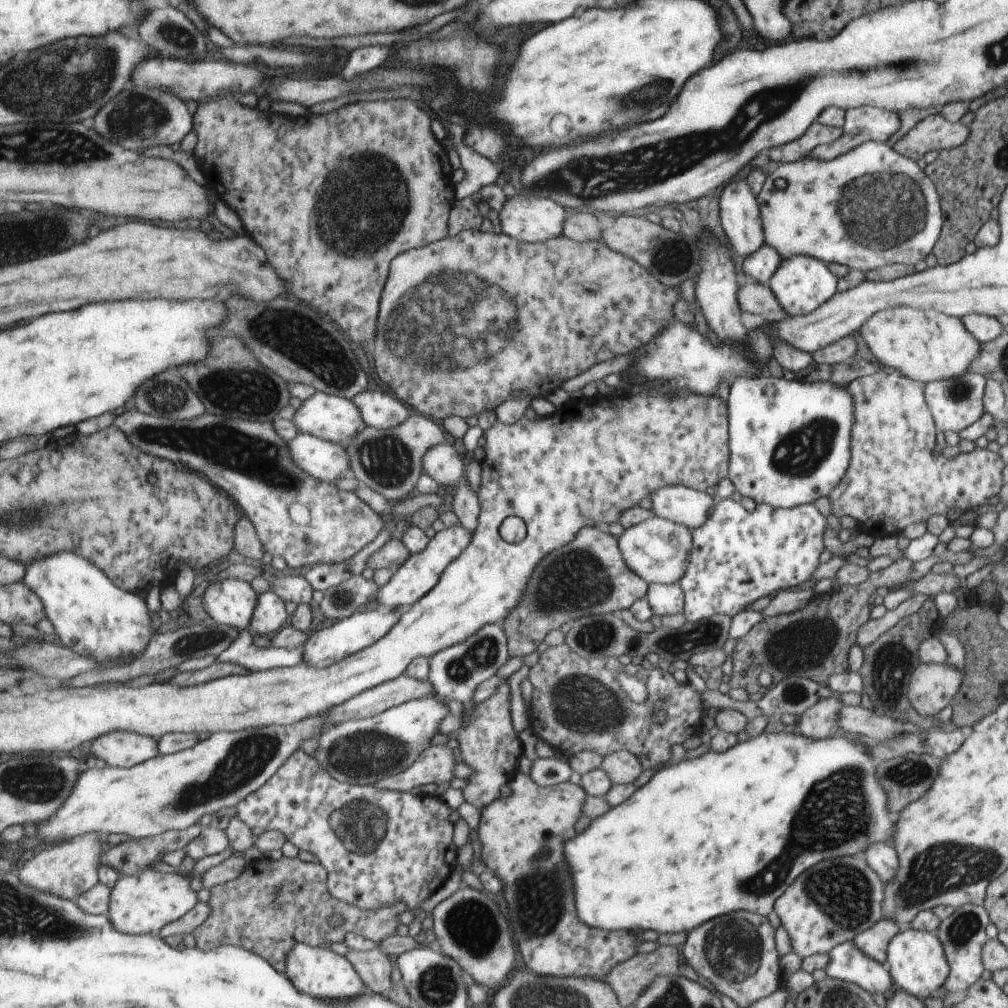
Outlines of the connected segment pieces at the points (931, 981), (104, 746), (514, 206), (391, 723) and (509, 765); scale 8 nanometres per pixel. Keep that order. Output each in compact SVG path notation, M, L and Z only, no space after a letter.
M909 929L900 931L888 944L887 961L889 976L895 988L919 996L925 1000L933 990L937 990L948 978L948 964L945 964L945 954L934 933Z
M115 731L91 742L91 754L109 766L128 769L159 755L157 741L138 732Z
M518 193L511 196L509 200L505 199L503 208L498 214L501 232L523 243L547 242L547 240L556 239L558 236L563 235L563 218L565 218L563 207L559 210L559 206L555 202L551 202L550 198L521 196Z
M436 693L411 699L375 716L353 719L333 725L320 738L314 755L327 772L343 783L372 785L387 776L395 776L417 760L421 750L427 748L429 738L435 734L437 722L449 716L445 702Z
M507 682L499 684L497 690L487 700L475 703L471 708L469 722L465 722L453 736L459 744L461 760L473 770L473 774L466 779L467 784L461 790L464 801L482 809L492 803L499 796L499 788L507 780L511 780L517 758L521 756L521 750L515 750L519 748L519 740L515 738L515 730L511 726Z

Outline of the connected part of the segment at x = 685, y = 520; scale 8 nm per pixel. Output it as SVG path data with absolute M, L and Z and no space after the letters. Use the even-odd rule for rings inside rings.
M679 485L659 488L657 492L653 492L649 496L649 500L645 503L655 514L655 517L681 523L685 528L693 528L693 530L699 528L708 519L708 516L713 511L714 504L715 502L710 497L710 493Z

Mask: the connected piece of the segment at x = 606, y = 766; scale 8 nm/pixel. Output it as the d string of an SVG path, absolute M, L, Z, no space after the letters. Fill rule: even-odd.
M621 749L602 757L600 769L607 774L611 785L631 784L644 769L631 752Z

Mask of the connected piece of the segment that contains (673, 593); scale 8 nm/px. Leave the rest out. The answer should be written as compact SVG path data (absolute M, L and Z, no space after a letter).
M653 583L645 599L652 614L659 617L679 614L684 608L684 591L678 583L668 585Z

